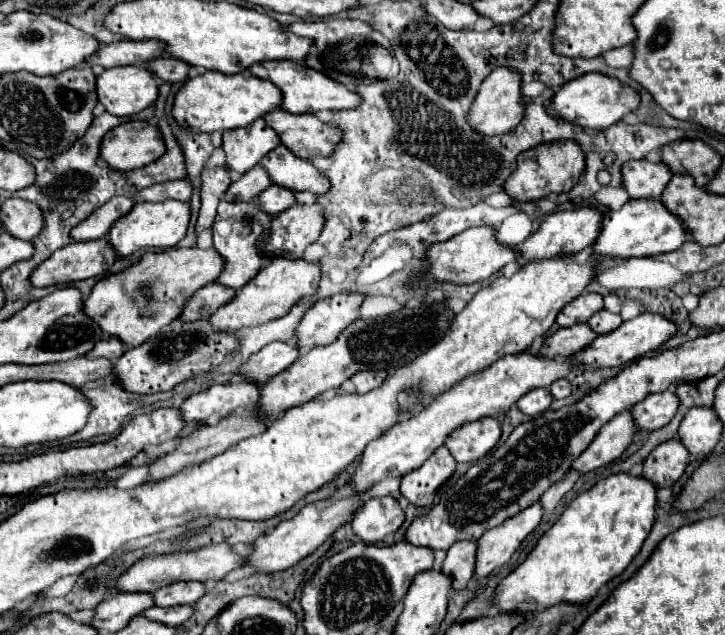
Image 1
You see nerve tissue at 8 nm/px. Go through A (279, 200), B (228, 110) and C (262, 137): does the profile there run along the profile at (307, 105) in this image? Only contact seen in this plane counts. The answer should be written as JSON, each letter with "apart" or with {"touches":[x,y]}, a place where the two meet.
{"A":"apart","B":{"touches":[271,82]},"C":"apart"}

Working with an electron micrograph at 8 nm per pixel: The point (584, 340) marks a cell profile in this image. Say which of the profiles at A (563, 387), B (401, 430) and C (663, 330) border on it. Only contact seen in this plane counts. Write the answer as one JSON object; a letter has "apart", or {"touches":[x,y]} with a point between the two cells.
{"A":"apart","B":{"touches":[552,358]},"C":{"touches":[585,347]}}

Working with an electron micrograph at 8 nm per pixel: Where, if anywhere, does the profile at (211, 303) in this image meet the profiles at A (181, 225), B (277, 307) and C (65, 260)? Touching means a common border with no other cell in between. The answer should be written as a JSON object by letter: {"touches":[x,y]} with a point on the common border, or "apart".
{"A":"apart","B":{"touches":[223,304]},"C":"apart"}

